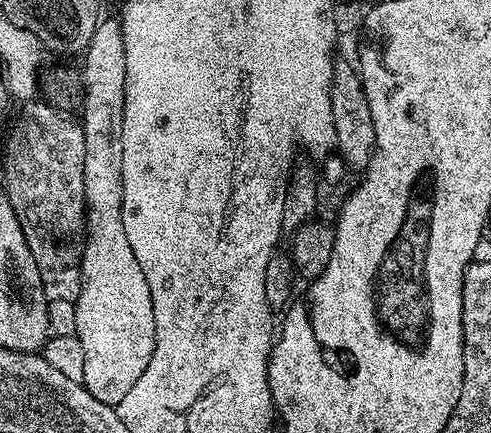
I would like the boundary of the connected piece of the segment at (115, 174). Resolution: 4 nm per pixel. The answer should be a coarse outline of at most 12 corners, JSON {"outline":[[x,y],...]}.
{"outline":[[124,44],[82,54],[82,384],[122,403],[154,355],[150,286],[122,227]]}

